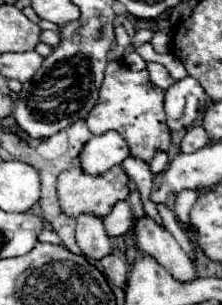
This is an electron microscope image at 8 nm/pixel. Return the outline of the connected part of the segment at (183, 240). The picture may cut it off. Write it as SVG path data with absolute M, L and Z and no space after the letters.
M157 204L157 210L159 210L159 216L161 216L164 227L171 232L184 252L192 261L194 261L196 259L194 247L191 244L189 237L180 227L175 212L173 212L167 204Z

